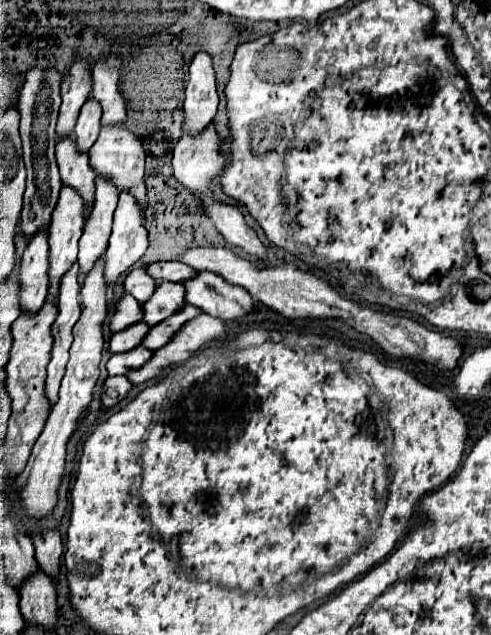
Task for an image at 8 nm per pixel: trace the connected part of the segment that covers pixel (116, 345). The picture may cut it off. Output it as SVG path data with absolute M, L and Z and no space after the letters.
M142 321L142 323L134 323L134 327L126 327L126 331L118 331L118 333L112 333L110 337L110 353L122 353L122 351L130 351L134 349L136 345L140 345L142 337L146 335L150 327Z

